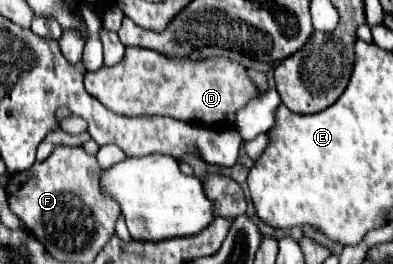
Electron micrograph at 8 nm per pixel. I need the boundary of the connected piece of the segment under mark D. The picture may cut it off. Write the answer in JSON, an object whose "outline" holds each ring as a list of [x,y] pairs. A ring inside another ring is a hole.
{"outline":[[[125,48],[125,56],[115,66],[103,66],[97,72],[87,72],[83,76],[85,90],[97,98],[107,110],[121,116],[171,116],[181,122],[189,122],[195,126],[211,126],[213,130],[233,128],[235,112],[243,108],[249,100],[257,98],[259,92],[255,84],[247,78],[247,72],[241,64],[227,58],[211,58],[193,62],[189,58],[167,58],[155,50],[147,48]]]}

